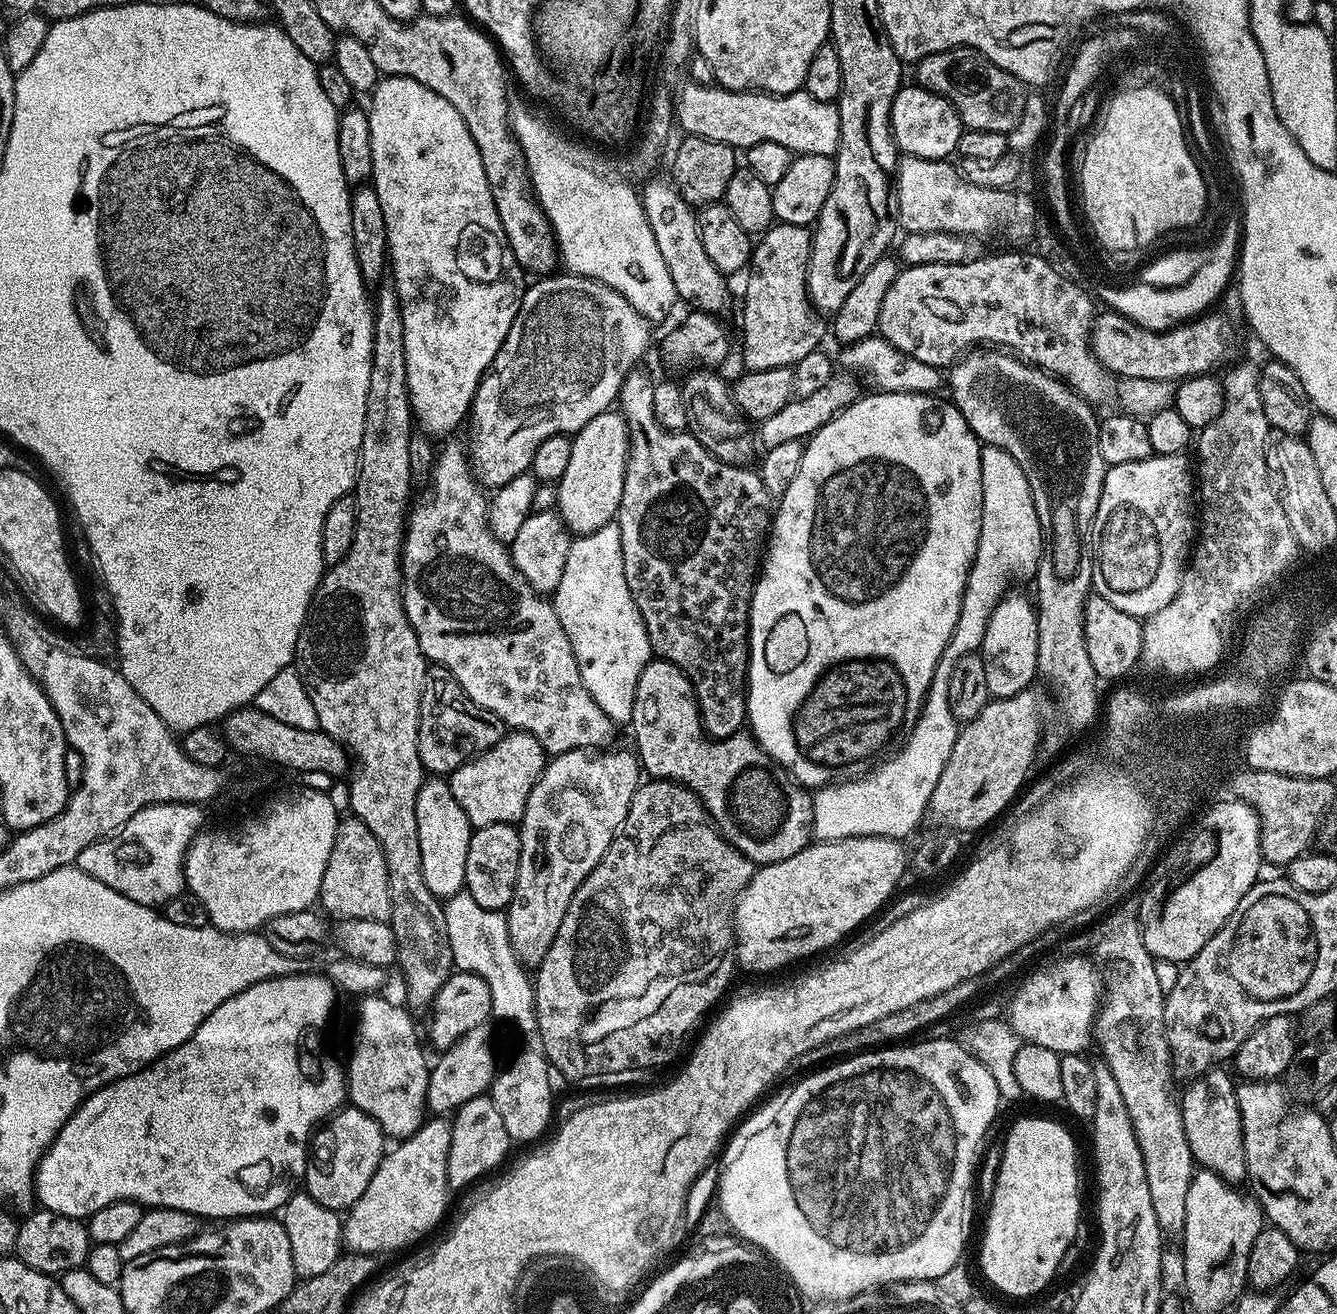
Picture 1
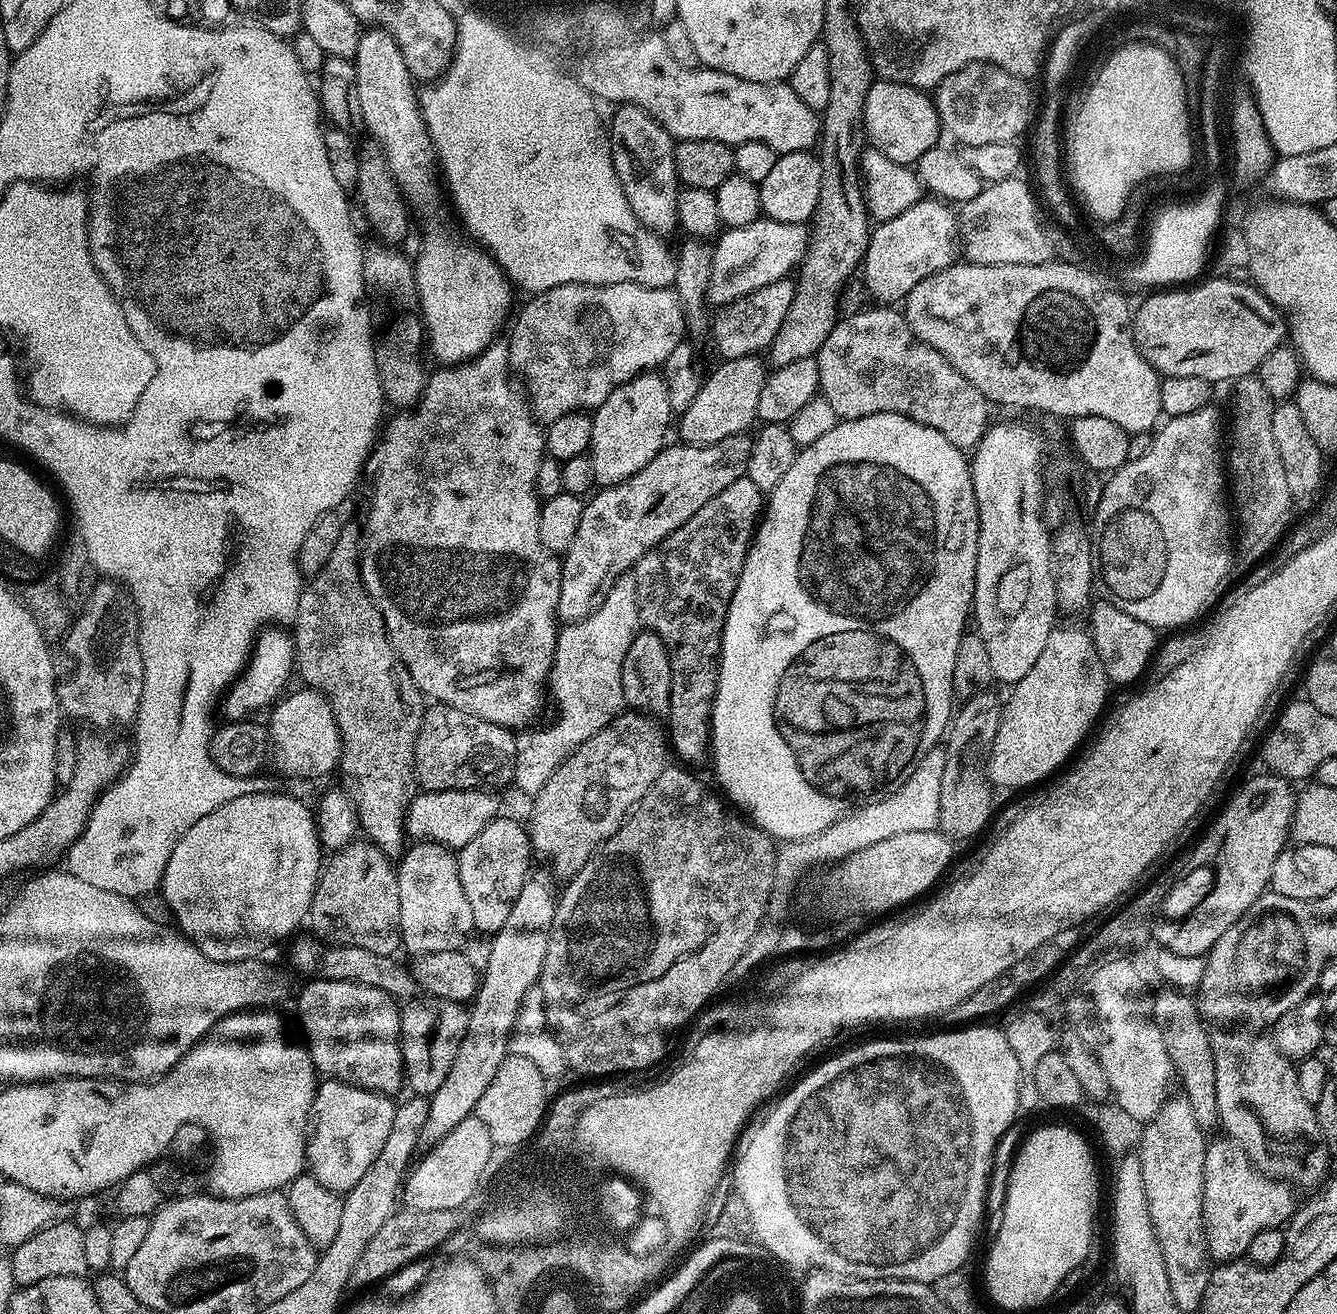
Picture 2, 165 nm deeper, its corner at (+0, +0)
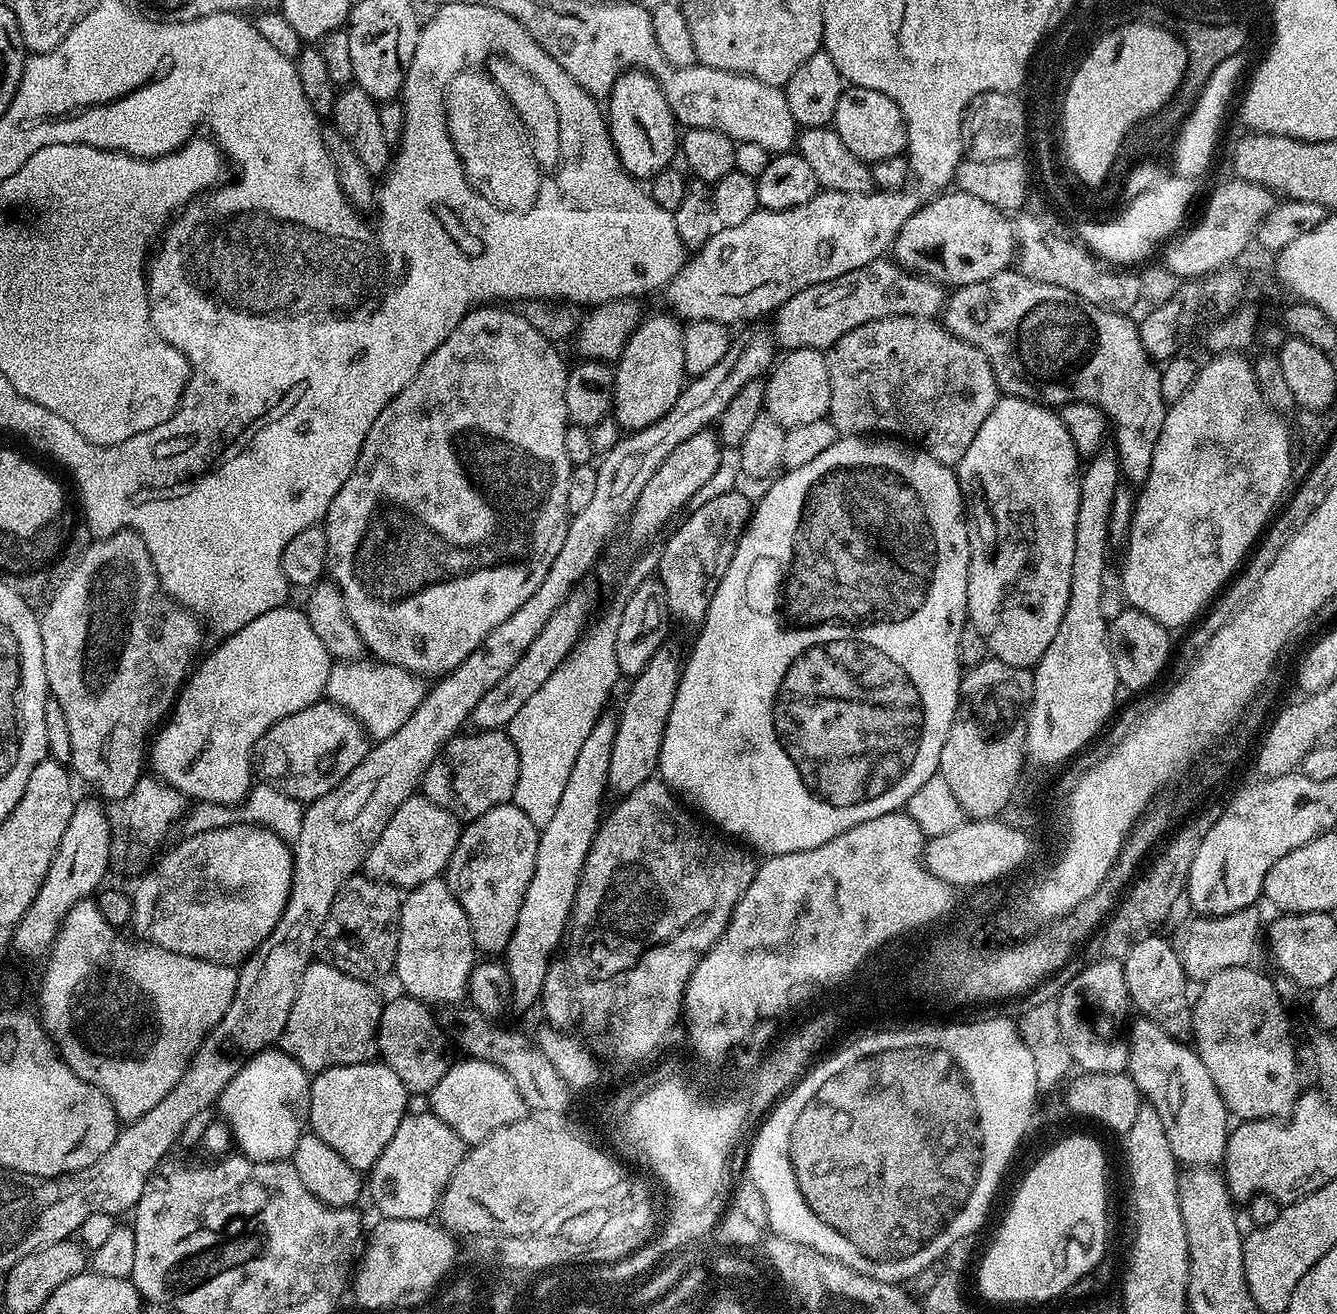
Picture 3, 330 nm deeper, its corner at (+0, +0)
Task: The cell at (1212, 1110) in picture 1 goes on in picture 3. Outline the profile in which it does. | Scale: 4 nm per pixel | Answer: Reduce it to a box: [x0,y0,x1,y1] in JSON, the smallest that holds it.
[1122,934,1192,1038]

